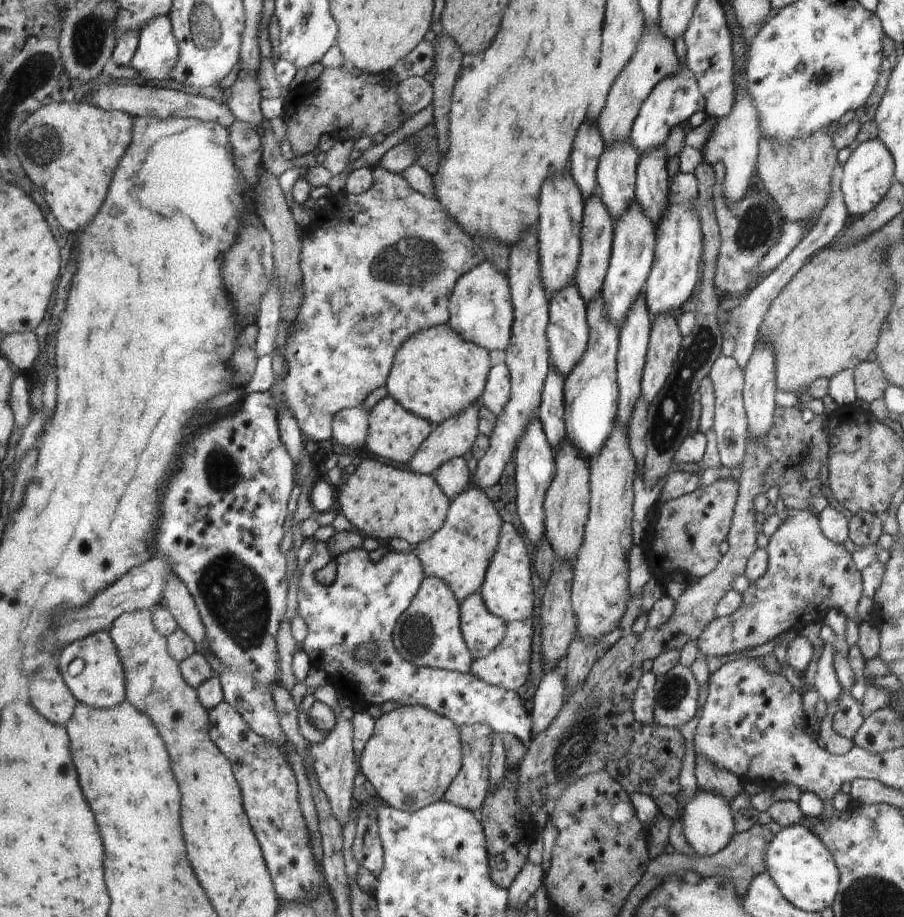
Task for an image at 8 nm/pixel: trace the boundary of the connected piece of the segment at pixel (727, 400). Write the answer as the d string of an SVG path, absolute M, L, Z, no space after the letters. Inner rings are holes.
M720 355L707 374L713 384L715 394L715 415L712 428L716 433L720 462L726 468L734 468L744 460L747 443L747 416L743 403L744 373L738 363L730 356Z

